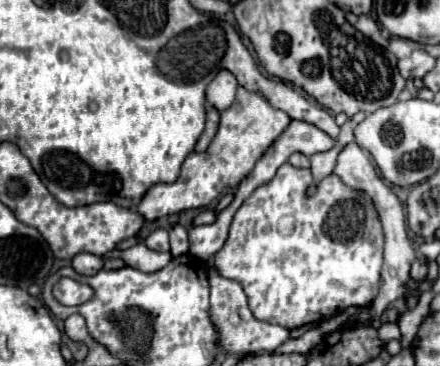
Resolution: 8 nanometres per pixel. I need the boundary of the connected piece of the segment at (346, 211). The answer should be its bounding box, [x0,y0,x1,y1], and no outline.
[215,162,383,328]

